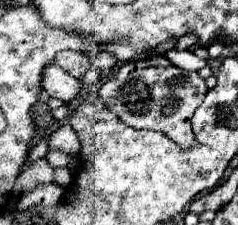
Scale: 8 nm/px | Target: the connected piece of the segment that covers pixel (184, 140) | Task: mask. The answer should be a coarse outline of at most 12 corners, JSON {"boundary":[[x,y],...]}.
{"boundary":[[166,57],[126,63],[104,105],[134,129],[194,143],[206,81]]}

